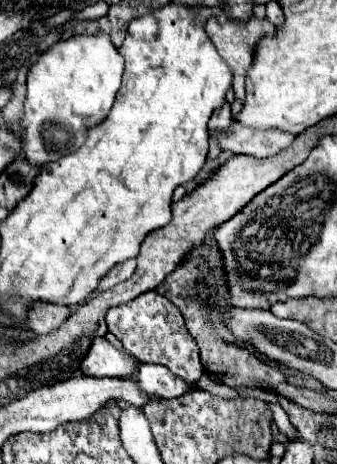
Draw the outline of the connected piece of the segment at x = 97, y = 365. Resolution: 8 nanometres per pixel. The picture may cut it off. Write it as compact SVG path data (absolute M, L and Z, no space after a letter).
M96 338L92 350L82 362L82 372L94 378L126 378L138 370L140 362L136 358L126 358L122 350L114 348L106 338Z

